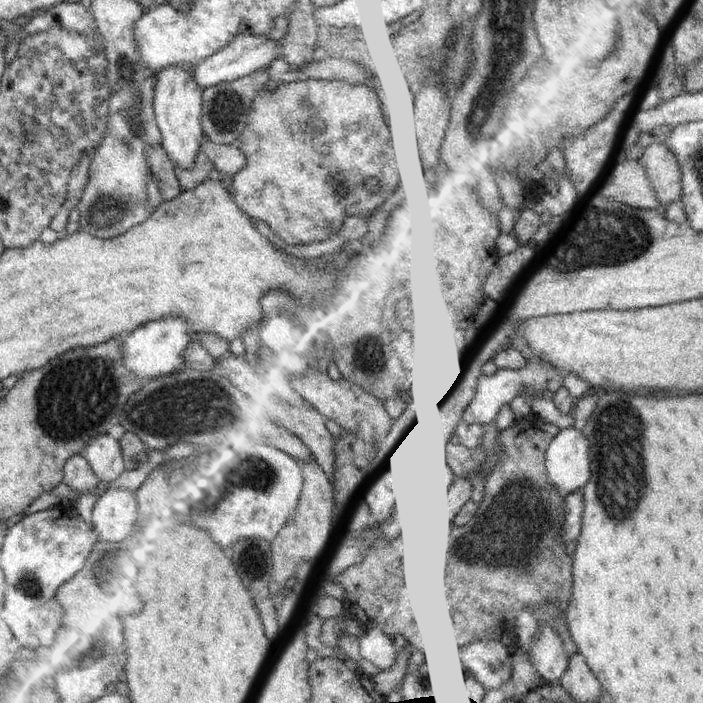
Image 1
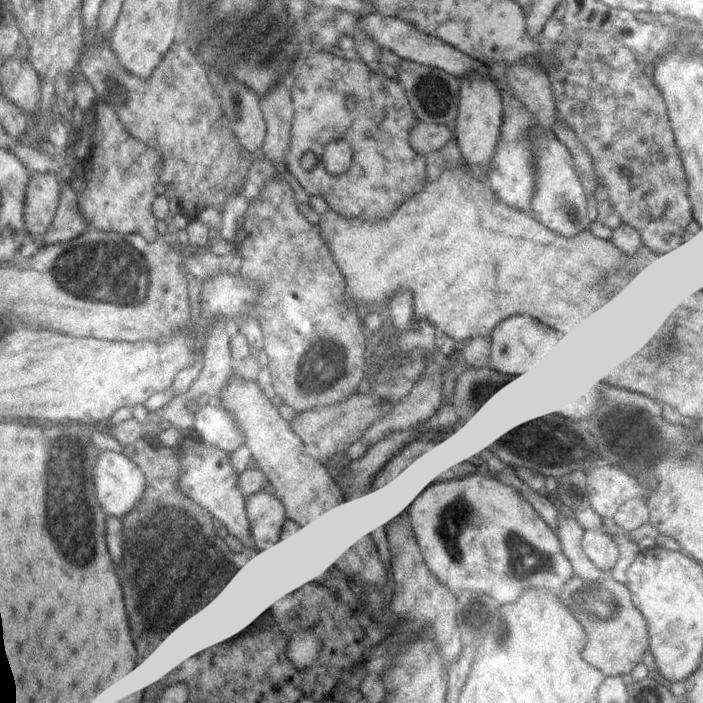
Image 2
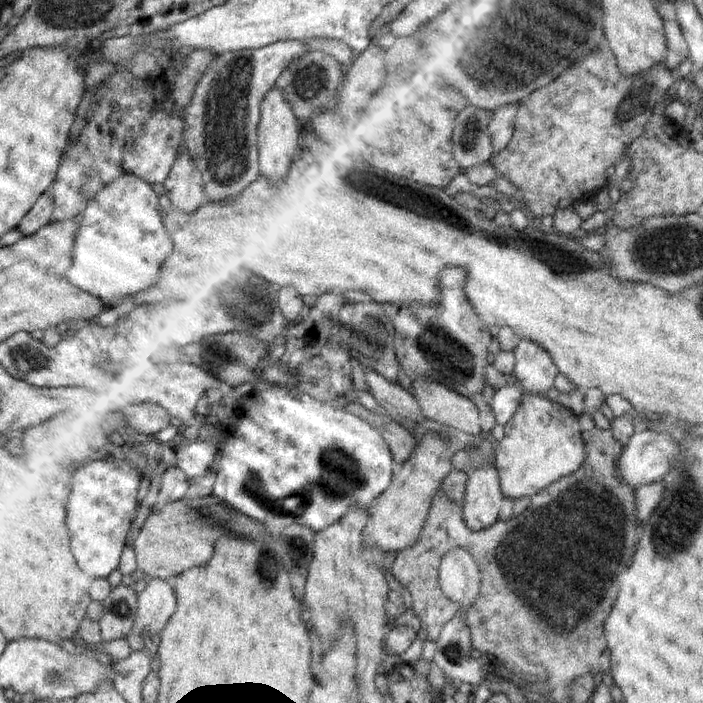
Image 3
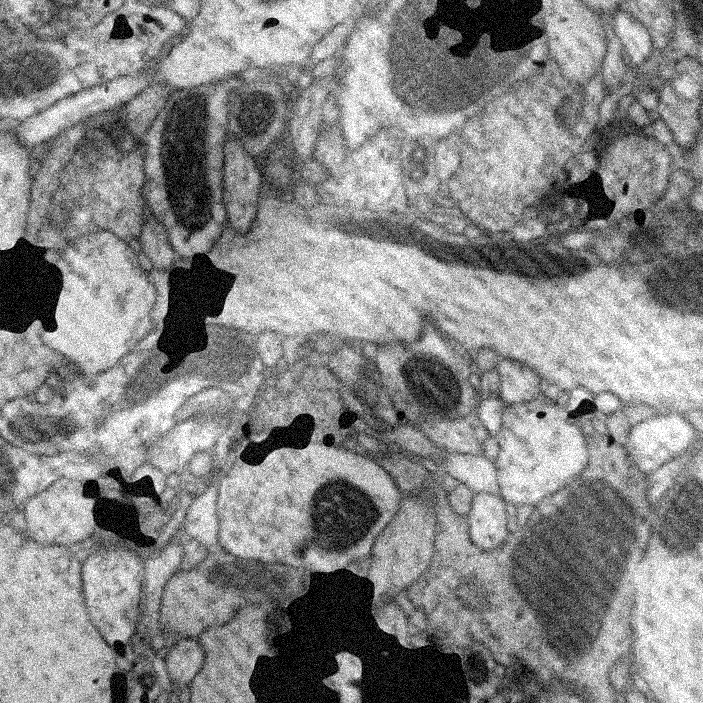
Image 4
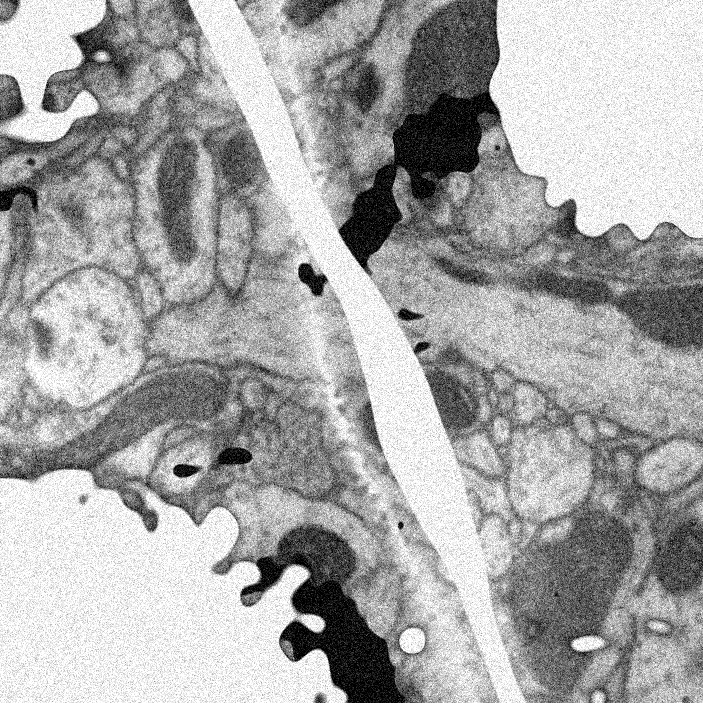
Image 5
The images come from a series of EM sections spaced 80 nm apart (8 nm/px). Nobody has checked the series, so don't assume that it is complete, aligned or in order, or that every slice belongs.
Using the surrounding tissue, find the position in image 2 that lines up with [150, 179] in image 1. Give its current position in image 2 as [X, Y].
[510, 168]

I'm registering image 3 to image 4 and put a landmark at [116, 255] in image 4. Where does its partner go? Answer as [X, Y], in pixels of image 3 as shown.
[140, 202]

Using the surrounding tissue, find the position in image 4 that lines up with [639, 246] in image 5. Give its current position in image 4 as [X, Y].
[625, 218]

